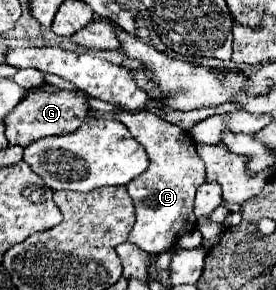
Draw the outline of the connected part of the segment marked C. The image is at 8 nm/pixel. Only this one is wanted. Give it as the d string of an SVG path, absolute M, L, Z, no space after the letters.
M94 113L96 117L112 117L128 127L132 137L146 149L150 165L148 169L128 183L128 193L136 205L136 223L130 231L128 241L148 251L150 255L164 253L174 247L174 243L184 235L194 231L194 195L196 189L206 181L204 163L196 153L192 137L180 127L164 121L156 113Z

